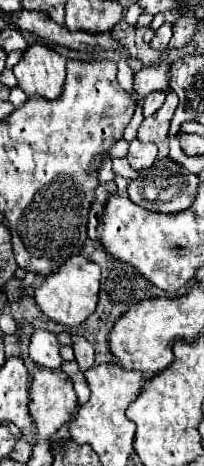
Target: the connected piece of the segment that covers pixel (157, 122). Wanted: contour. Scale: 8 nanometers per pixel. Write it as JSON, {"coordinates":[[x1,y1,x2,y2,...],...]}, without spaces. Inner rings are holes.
{"coordinates":[[173,90,167,92,167,100,165,104,155,112,155,116,149,116,143,120,143,124,139,126,137,138,143,142,163,142,169,134,169,122,173,118,173,112,177,108,177,96]]}

